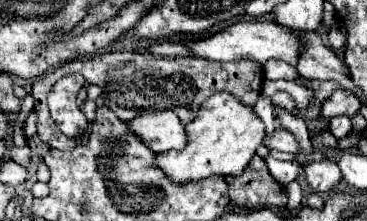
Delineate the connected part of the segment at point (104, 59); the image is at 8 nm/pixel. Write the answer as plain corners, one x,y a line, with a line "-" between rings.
116,51
116,53
98,53
94,57
74,59
62,63
58,69
48,71
32,85
32,95
36,99
34,107
38,109
38,137
46,141
50,137
50,125
54,125
50,111
48,111
48,93
52,85
66,77
68,71
82,73
82,77
90,85
102,87
104,103
110,105
110,109
116,109
118,117
132,119
136,113
150,111
150,109
174,109
178,117
182,117
184,123
190,123
200,105
216,91
228,91
236,93
240,101
246,101
250,105
256,103
260,89
262,89
262,67
256,61
230,61
230,63
214,63
214,61
202,61
198,57
154,57
148,53
130,53
130,51

